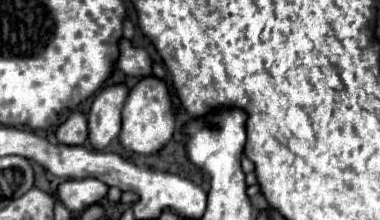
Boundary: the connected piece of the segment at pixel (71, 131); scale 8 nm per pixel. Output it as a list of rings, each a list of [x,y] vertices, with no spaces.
[[[71,112],[67,120],[57,128],[57,140],[59,144],[67,146],[81,146],[87,140],[89,128],[87,128],[87,116],[83,112]]]

